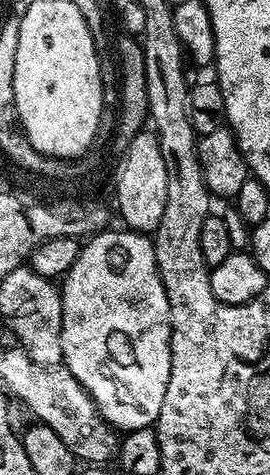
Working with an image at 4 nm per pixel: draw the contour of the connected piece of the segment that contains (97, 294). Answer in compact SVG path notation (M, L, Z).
M109 230L96 232L82 246L75 265L71 265L60 284L61 357L75 381L87 389L102 417L118 432L128 433L153 427L159 409L163 409L163 397L171 377L171 321L152 238L140 231Z

